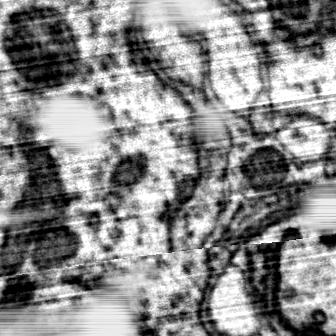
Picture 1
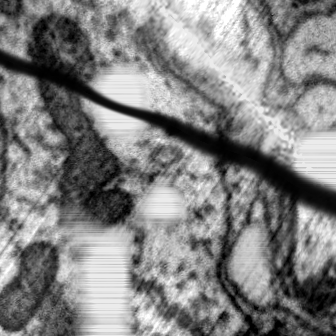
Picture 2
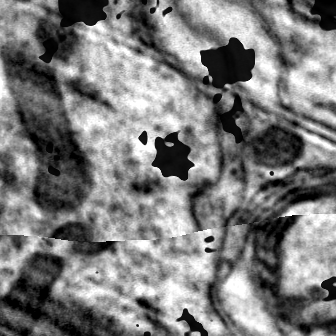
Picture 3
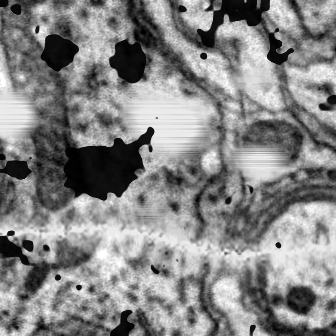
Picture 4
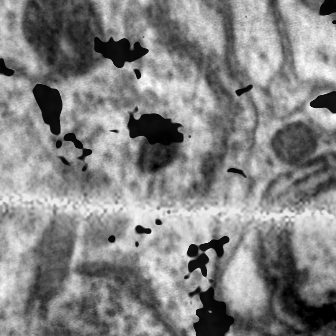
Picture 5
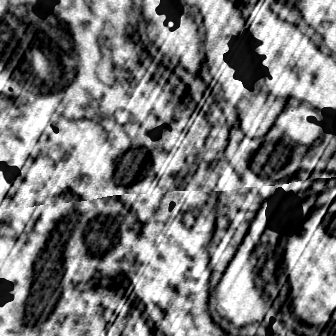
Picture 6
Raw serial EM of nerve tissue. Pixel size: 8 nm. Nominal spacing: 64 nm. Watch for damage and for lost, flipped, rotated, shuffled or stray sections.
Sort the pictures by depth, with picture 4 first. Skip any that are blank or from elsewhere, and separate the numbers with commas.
4, 3, 2, 1, 5, 6

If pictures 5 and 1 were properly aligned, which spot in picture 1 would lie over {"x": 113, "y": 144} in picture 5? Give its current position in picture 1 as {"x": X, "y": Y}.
{"x": 86, "y": 162}

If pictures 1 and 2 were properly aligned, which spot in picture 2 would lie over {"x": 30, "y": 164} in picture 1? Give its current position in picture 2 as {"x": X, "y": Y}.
{"x": 74, "y": 139}

